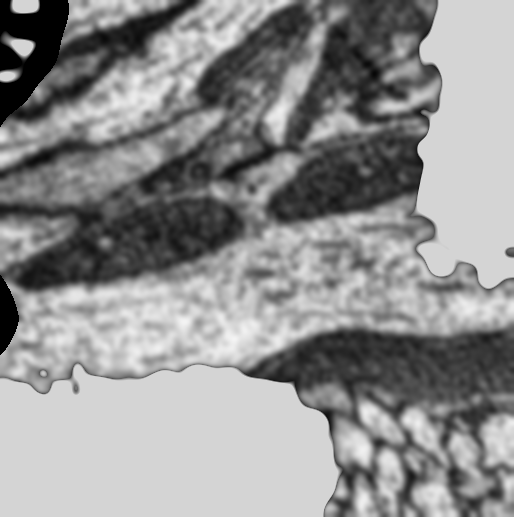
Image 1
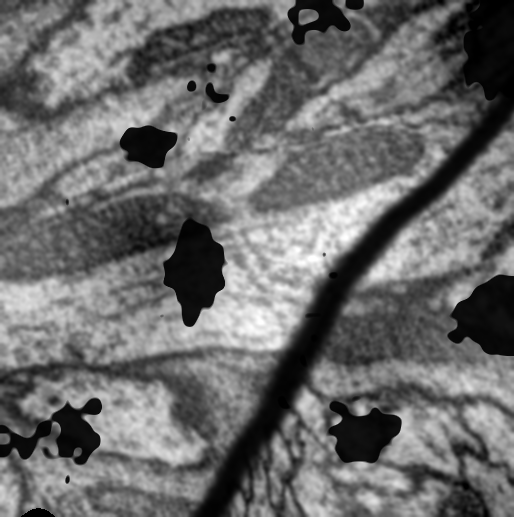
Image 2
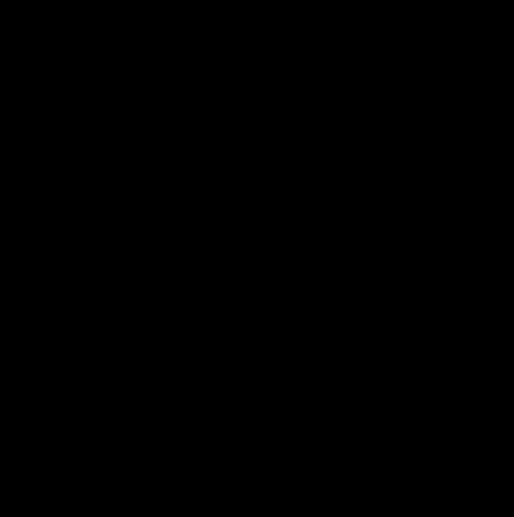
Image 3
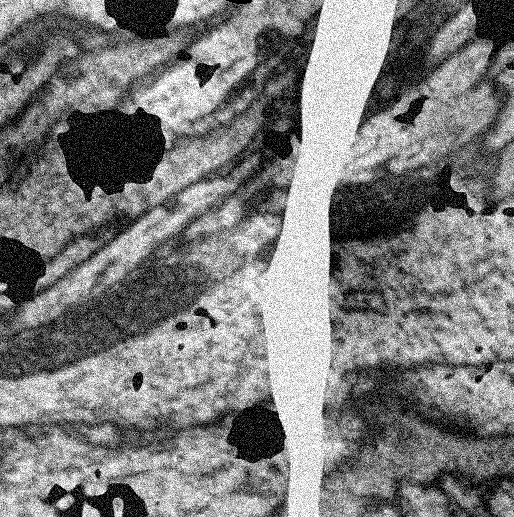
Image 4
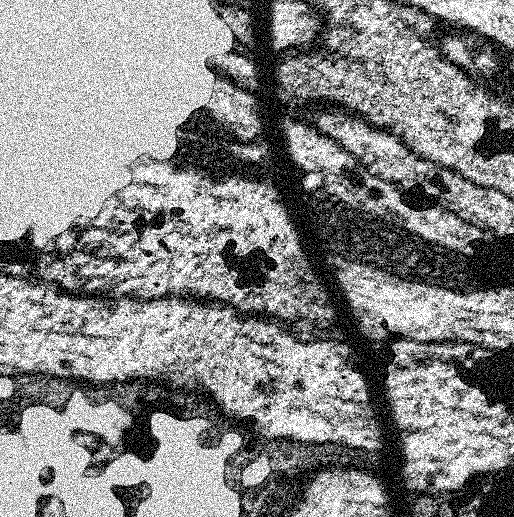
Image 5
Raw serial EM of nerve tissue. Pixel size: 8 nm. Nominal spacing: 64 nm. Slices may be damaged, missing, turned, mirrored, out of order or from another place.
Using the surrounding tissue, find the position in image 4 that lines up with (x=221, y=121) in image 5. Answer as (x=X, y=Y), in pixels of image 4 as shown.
(x=345, y=180)

